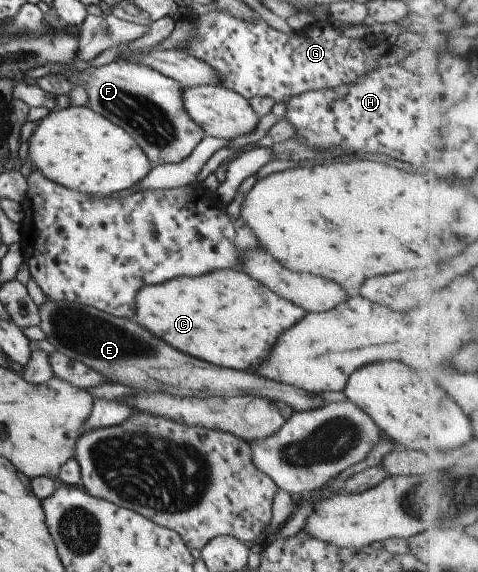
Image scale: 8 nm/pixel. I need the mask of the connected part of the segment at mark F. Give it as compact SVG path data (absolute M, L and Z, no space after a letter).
M49 63L32 69L28 76L37 77L61 74L67 80L75 82L76 86L83 84L86 88L88 109L98 115L103 115L113 124L121 127L137 146L145 153L150 166L178 163L191 153L206 135L194 123L182 107L182 84L176 80L163 76L160 72L138 65L137 63L108 63L99 67L90 67L80 74L70 75L63 72L69 63Z

